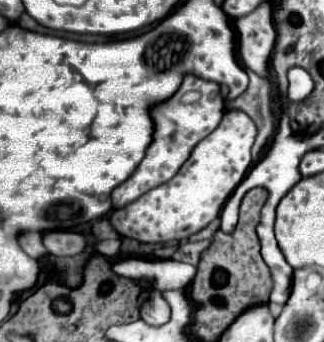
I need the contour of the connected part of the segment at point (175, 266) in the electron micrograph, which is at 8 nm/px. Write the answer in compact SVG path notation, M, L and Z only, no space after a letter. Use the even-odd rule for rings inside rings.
M127 257L111 265L111 269L129 279L149 279L157 283L159 291L187 287L195 277L195 267L189 263L173 261L173 259L141 259L141 257Z

